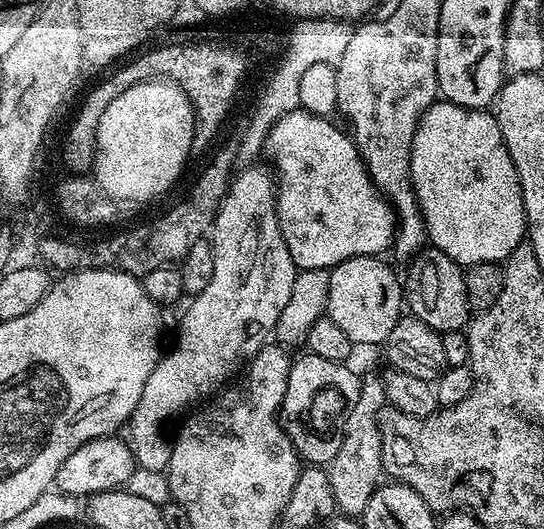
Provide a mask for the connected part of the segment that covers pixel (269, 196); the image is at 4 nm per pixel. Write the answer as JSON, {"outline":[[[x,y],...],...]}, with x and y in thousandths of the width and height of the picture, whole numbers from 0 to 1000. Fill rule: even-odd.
{"outline":[[[465,308],[445,318],[445,325],[439,323],[423,340],[421,355],[399,391],[397,410],[384,435],[393,488],[388,533],[369,554],[353,560],[347,580],[333,599],[318,656],[298,669],[285,698],[270,713],[250,773],[237,790],[235,839],[243,849],[246,877],[257,888],[301,892],[309,885],[316,839],[300,826],[303,800],[344,766],[355,760],[360,764],[412,726],[432,705],[428,701],[436,694],[434,684],[449,688],[465,677],[489,650],[493,633],[496,639],[507,624],[513,595],[535,561],[550,509],[540,501],[540,490],[520,456],[517,429],[511,425],[504,329],[493,314],[487,318],[476,310]]]}

